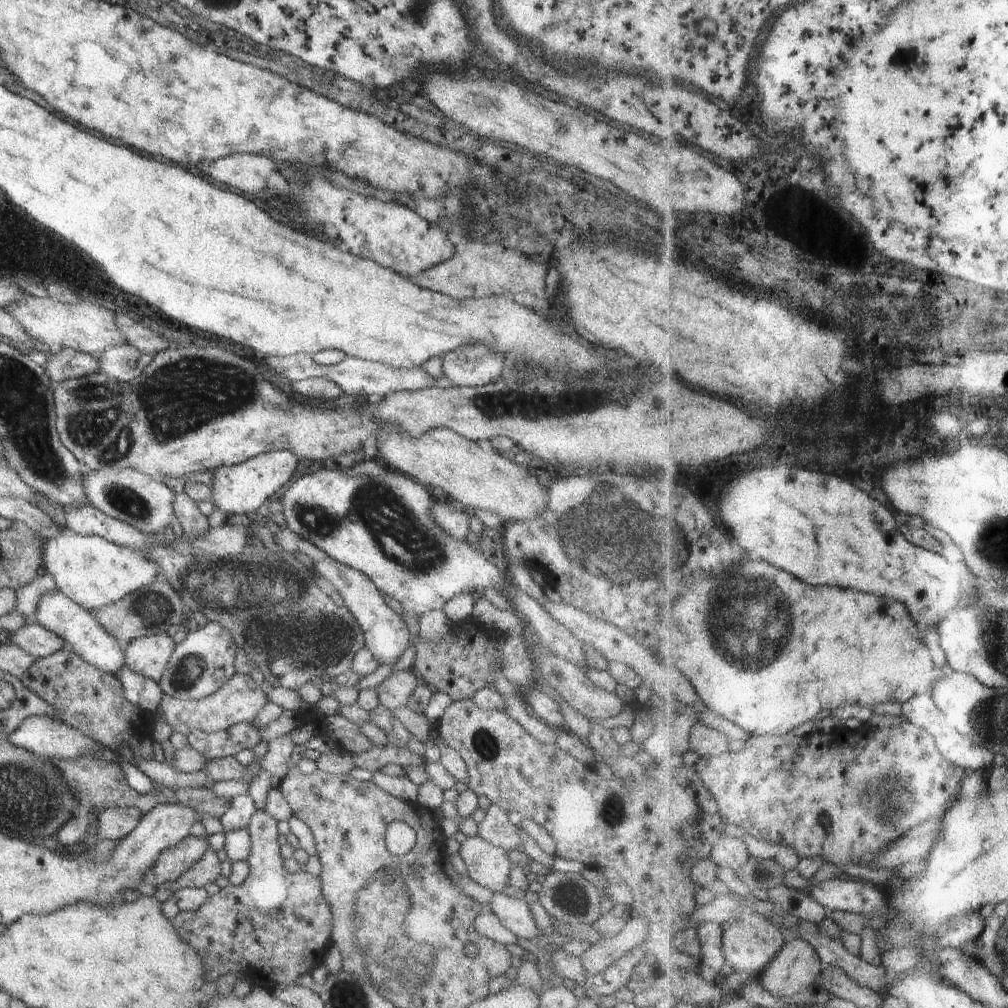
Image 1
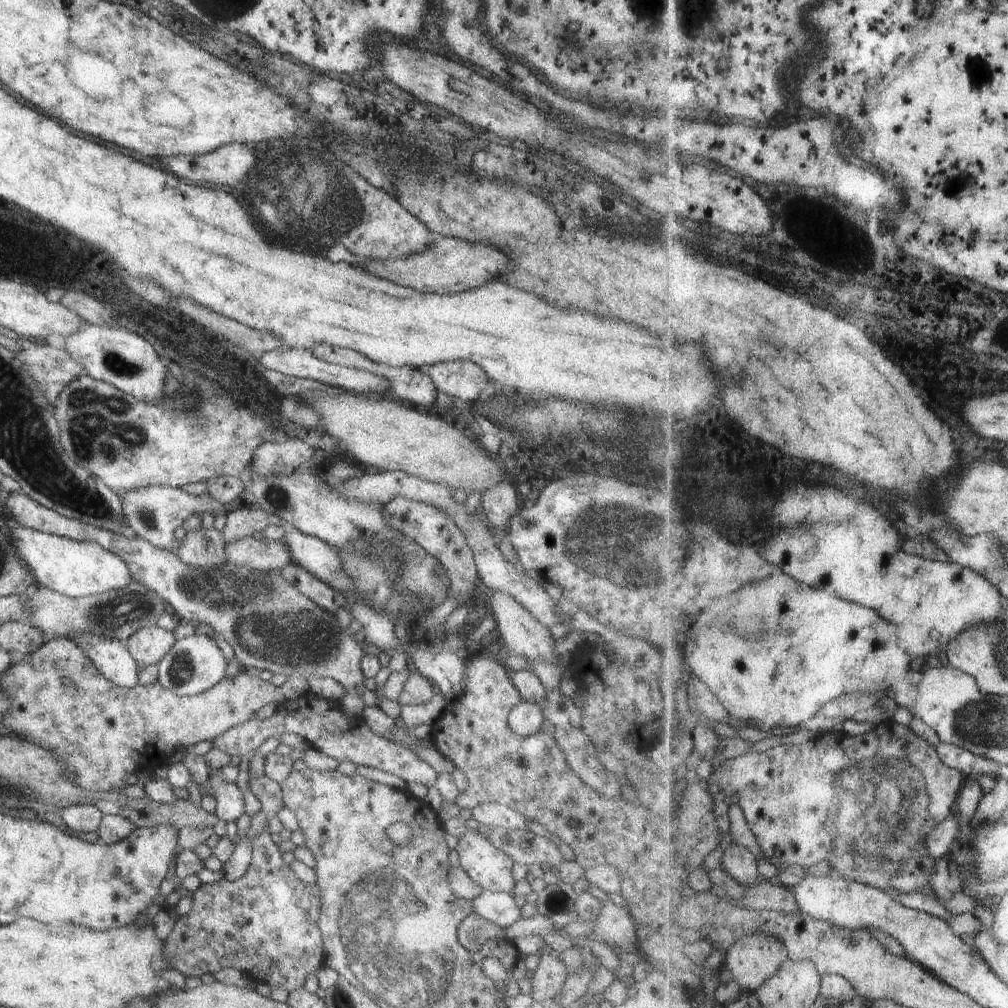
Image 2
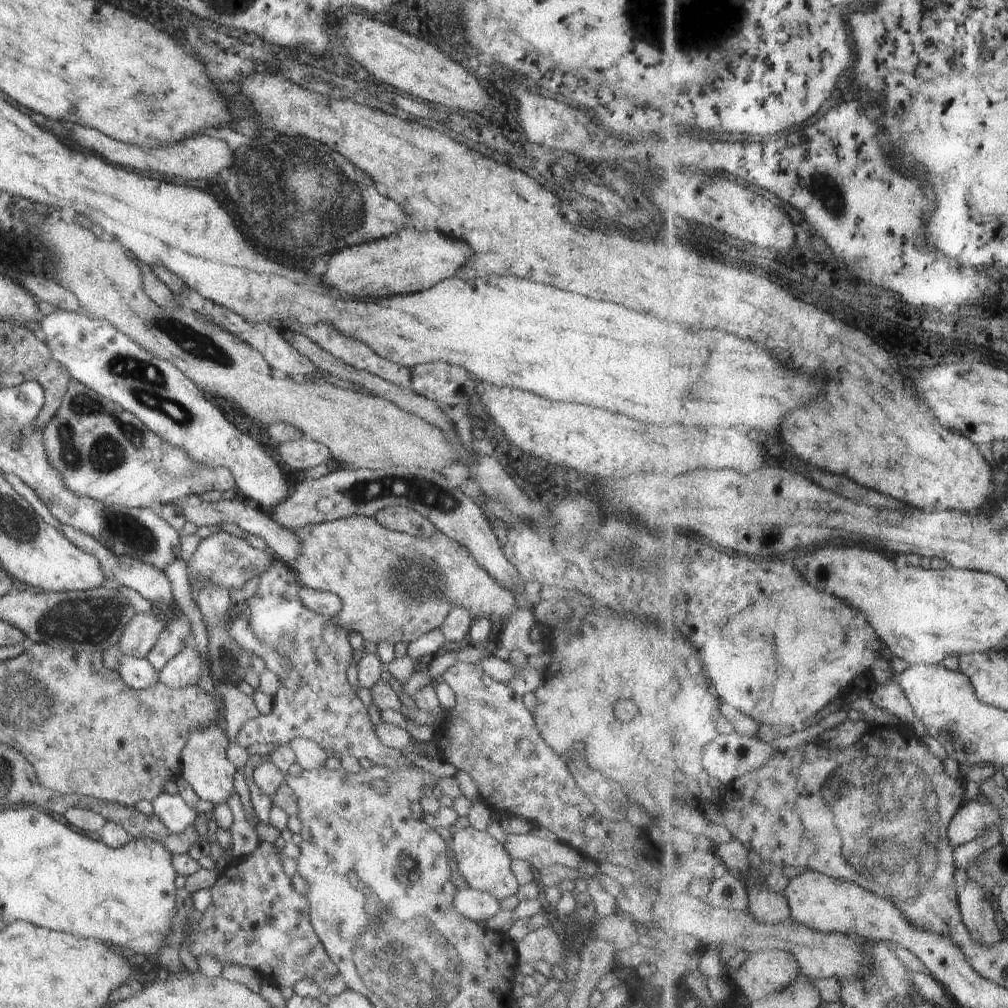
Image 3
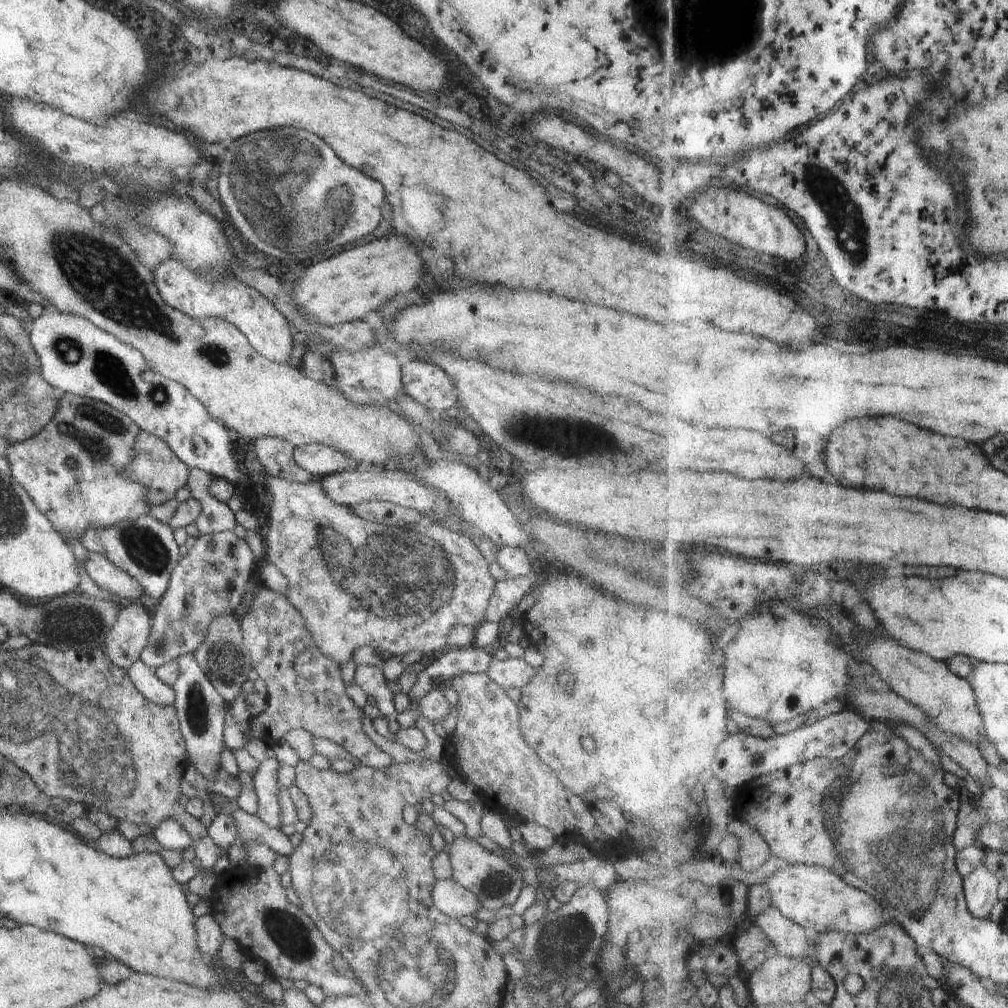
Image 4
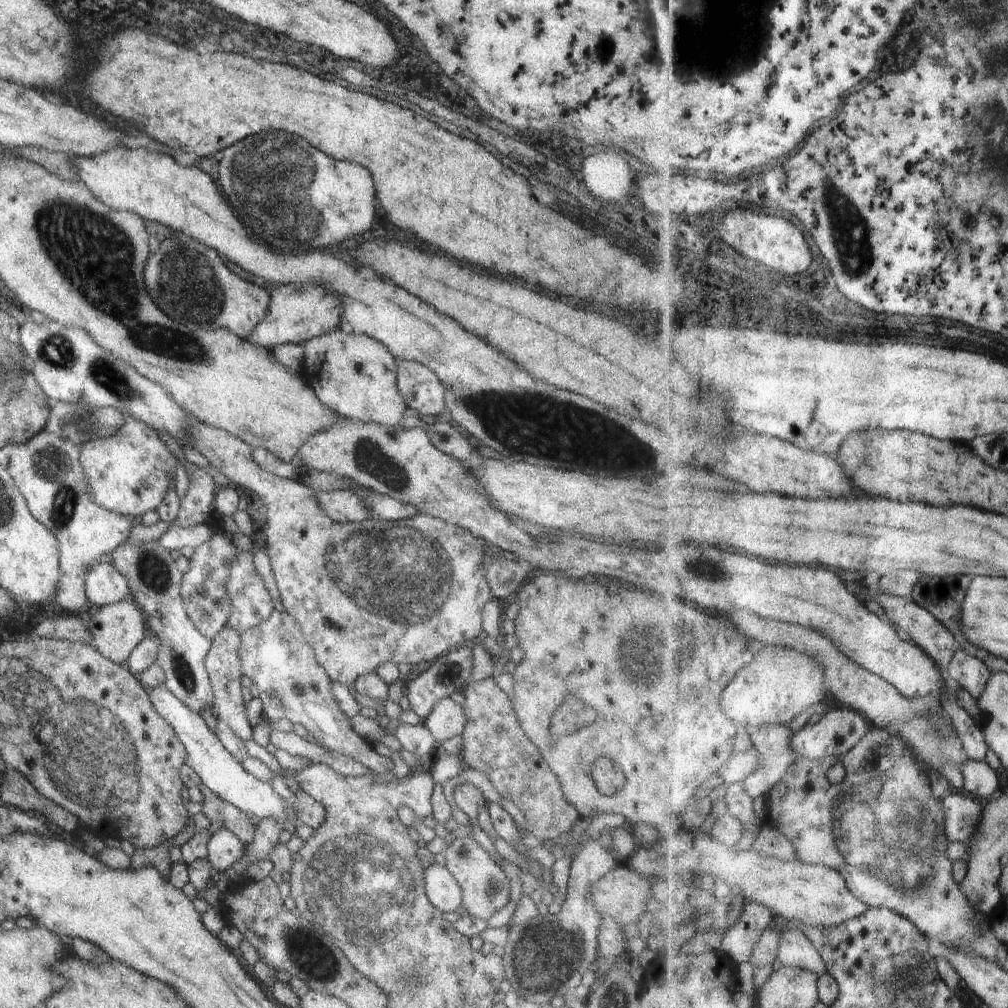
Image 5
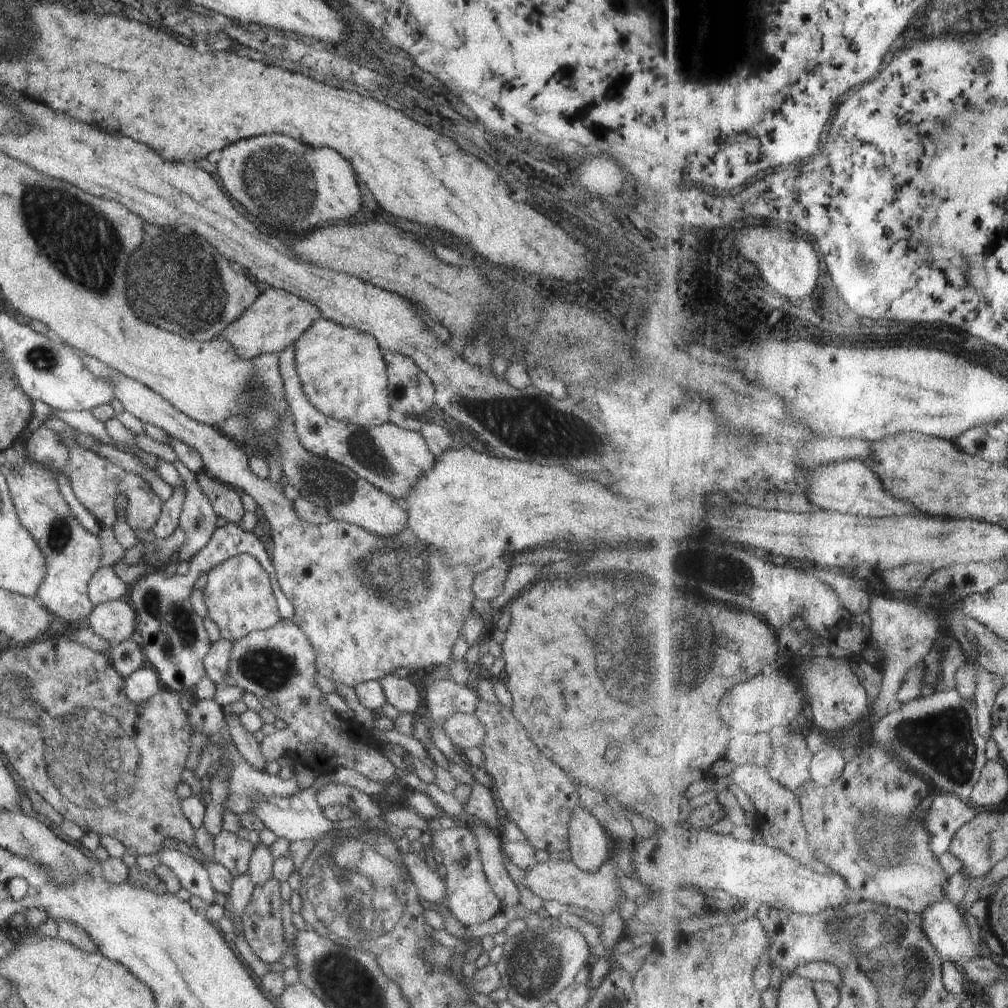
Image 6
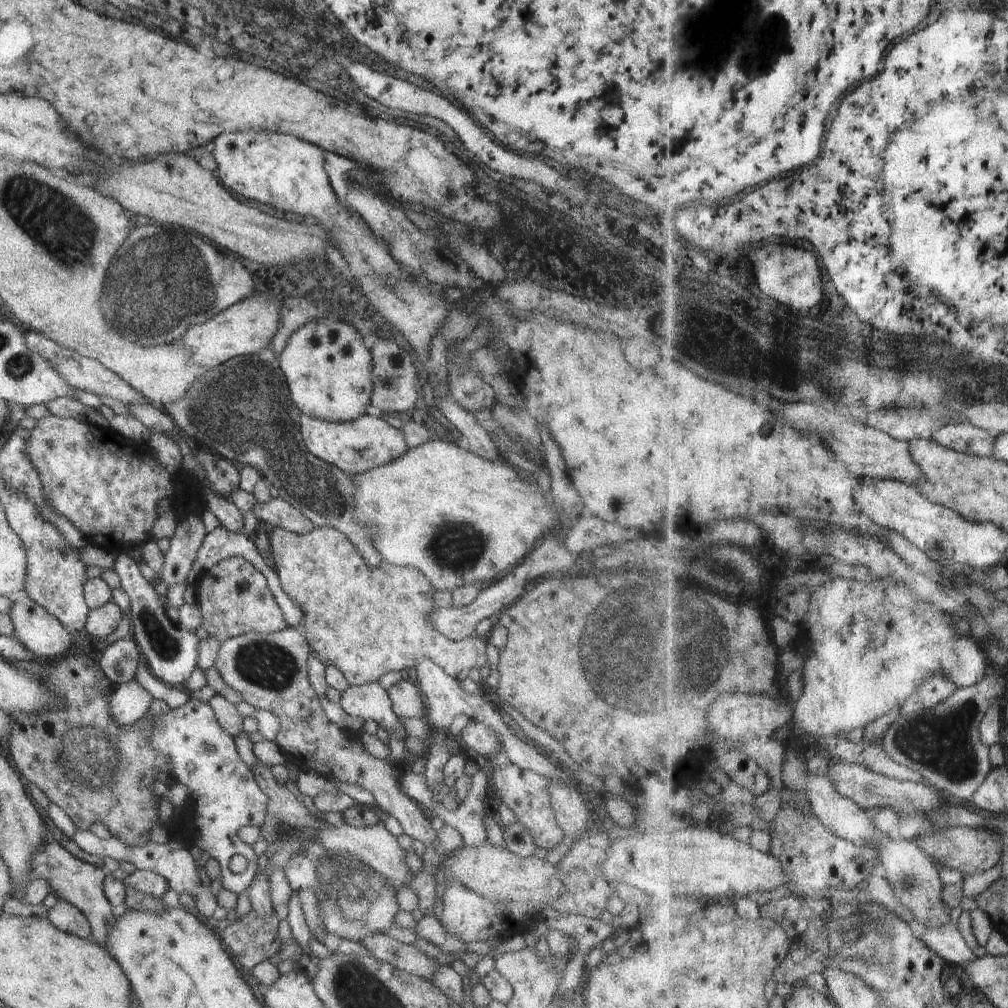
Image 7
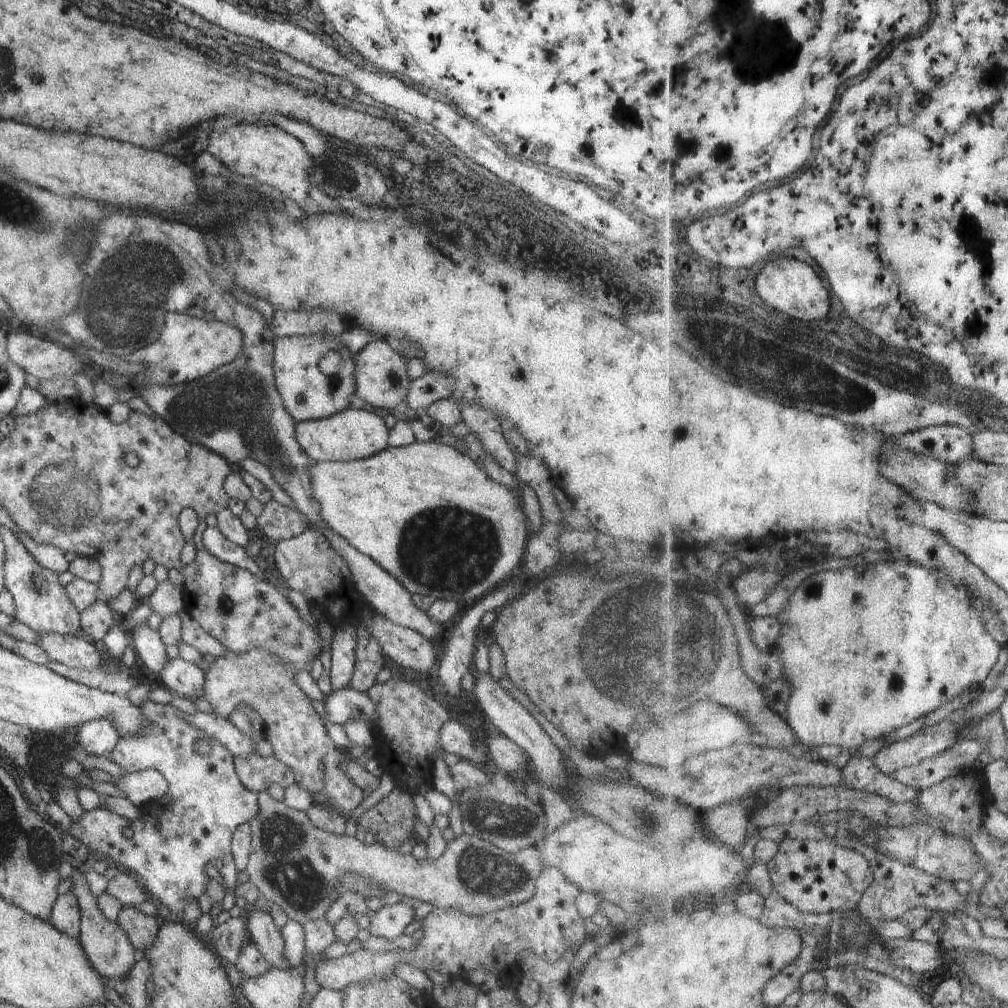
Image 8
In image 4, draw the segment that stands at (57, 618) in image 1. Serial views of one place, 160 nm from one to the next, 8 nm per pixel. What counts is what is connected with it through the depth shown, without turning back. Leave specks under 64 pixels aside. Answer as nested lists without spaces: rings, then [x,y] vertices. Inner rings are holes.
[[[142,659],[136,660],[126,672],[137,688],[137,692],[141,692],[149,702],[156,703],[158,706],[174,704],[175,695],[172,687],[160,682]]]

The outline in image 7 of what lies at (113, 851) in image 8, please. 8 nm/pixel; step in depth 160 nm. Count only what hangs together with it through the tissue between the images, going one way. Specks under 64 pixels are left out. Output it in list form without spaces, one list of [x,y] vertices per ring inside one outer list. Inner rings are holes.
[[[192,698],[184,706],[154,718],[154,730],[150,728],[150,732],[150,742],[146,744],[170,760],[169,776],[190,790],[181,814],[173,813],[165,825],[170,842],[178,840],[186,850],[197,844],[202,852],[218,860],[218,864],[229,864],[233,856],[243,856],[248,866],[242,874],[232,874],[232,892],[245,893],[257,876],[257,856],[237,833],[243,826],[258,827],[264,822],[268,798],[256,785],[253,772],[238,756],[235,738],[218,726],[208,702]],[[206,743],[213,744],[214,748],[207,747]]]

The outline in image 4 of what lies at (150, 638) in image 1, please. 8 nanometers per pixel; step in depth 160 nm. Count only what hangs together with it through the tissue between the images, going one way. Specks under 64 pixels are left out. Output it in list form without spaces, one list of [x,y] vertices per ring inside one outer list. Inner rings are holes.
[[[144,602],[122,604],[113,629],[106,635],[103,652],[108,652],[111,663],[128,670],[139,659],[151,629],[151,609]]]

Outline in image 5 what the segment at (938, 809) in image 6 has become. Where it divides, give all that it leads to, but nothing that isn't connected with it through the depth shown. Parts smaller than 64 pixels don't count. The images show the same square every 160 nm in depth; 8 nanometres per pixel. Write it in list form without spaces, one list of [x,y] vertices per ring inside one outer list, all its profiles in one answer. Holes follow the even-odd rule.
[[[966,792],[947,793],[942,798],[942,806],[946,812],[946,836],[950,842],[971,844],[982,824],[985,808],[974,798],[966,796]]]

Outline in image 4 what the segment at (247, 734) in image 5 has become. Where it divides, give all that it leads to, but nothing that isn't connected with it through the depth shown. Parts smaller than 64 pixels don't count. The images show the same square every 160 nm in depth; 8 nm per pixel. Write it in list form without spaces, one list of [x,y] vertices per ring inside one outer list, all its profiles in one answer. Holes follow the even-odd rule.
[[[232,614],[216,616],[210,622],[206,640],[192,655],[209,678],[213,688],[224,698],[224,702],[227,704],[234,702],[241,694],[242,685],[247,682],[246,676],[253,668],[250,652],[245,648],[241,624],[238,624]]]

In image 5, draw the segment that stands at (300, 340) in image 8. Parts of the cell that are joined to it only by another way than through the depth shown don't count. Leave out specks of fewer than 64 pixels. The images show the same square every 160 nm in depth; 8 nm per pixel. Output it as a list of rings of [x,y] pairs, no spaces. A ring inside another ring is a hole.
[[[330,330],[302,344],[304,367],[300,374],[326,408],[354,421],[395,427],[407,410],[397,388],[397,362],[388,350],[367,335]]]

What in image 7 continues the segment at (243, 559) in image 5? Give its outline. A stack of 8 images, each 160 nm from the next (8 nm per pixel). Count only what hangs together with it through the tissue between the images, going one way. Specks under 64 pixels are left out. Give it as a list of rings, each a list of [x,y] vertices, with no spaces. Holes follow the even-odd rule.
[[[237,557],[220,560],[198,578],[195,592],[201,613],[201,627],[208,632],[209,637],[220,643],[244,634],[271,634],[288,628],[276,600],[266,586],[266,578],[246,560]]]

